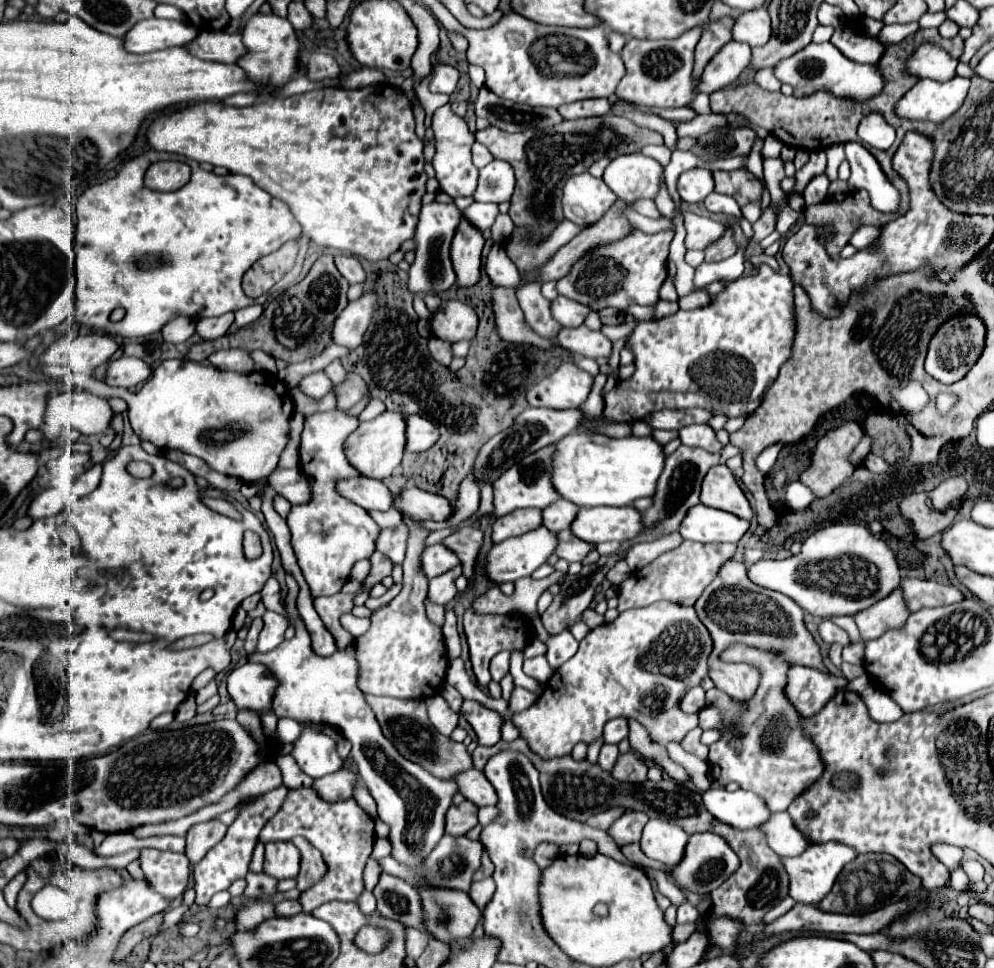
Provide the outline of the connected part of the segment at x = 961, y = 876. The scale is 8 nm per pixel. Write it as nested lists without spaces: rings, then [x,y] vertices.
[[[958,867],[958,869],[952,871],[952,875],[950,875],[950,885],[952,885],[954,889],[958,889],[958,891],[964,891],[964,889],[970,889],[970,887],[972,887],[972,883],[970,883],[968,875],[962,871],[962,867]]]

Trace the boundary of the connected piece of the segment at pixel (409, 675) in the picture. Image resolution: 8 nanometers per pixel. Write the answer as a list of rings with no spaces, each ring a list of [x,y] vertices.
[[[404,517],[410,527],[410,539],[404,559],[404,589],[388,605],[372,613],[372,627],[356,639],[358,659],[358,683],[364,693],[384,695],[396,699],[428,699],[442,691],[448,669],[448,655],[440,625],[432,623],[424,611],[424,599],[428,593],[428,579],[420,571],[420,555],[424,551],[424,539],[428,531],[420,527],[420,521]]]

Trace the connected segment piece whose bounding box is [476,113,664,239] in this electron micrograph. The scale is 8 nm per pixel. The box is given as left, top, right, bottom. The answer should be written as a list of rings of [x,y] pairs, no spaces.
[[[602,115],[574,121],[562,121],[558,127],[546,127],[544,131],[506,133],[498,127],[486,127],[476,131],[476,141],[482,143],[494,159],[508,161],[516,171],[516,191],[510,199],[510,217],[516,225],[528,227],[534,239],[548,235],[562,215],[562,187],[564,181],[576,173],[584,173],[602,157],[616,159],[618,155],[636,153],[644,145],[664,145],[660,133],[642,129],[626,117]]]

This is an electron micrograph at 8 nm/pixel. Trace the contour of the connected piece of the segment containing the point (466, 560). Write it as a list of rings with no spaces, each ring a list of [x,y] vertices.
[[[468,525],[468,527],[456,529],[454,533],[450,533],[440,543],[446,545],[448,549],[452,549],[458,555],[458,559],[462,561],[462,567],[464,567],[464,575],[470,579],[472,567],[474,567],[474,561],[476,561],[476,555],[478,555],[478,549],[482,545],[482,531]]]

